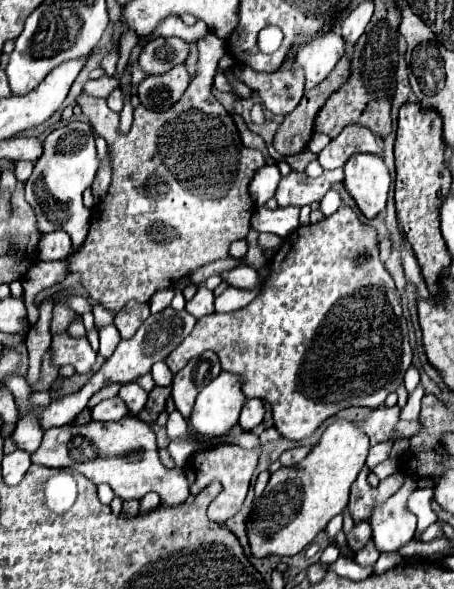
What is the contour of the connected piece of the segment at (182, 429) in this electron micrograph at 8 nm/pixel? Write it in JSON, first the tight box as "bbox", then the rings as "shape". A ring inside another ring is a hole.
{"bbox":[167,410,189,440],"shape":[[[173,410],[173,412],[169,414],[169,420],[167,420],[167,434],[169,434],[169,440],[189,434],[189,426],[187,426],[185,418],[183,418],[177,410]]]}

